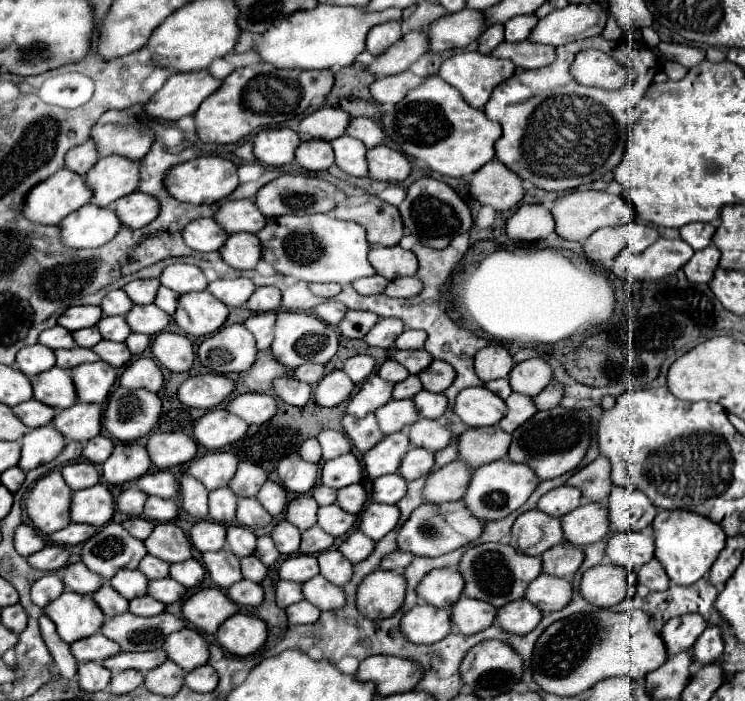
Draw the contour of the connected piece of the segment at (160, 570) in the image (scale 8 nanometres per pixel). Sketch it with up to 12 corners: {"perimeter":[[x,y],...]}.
{"perimeter":[[153,555],[143,557],[139,569],[147,579],[169,575],[169,563]]}

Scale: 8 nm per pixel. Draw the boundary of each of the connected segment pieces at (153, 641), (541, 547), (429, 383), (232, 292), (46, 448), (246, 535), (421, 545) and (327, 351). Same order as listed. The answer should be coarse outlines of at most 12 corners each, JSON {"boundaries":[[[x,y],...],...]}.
{"boundaries":[[[171,613],[105,619],[123,651],[153,651],[185,623]],[[539,509],[521,513],[511,545],[541,555],[563,541],[561,519]],[[433,361],[419,379],[427,391],[443,393],[455,381],[455,369]],[[219,279],[209,283],[227,307],[241,307],[255,291],[251,279]],[[37,427],[21,439],[23,471],[53,461],[65,447],[55,427]],[[227,527],[227,545],[237,557],[253,555],[251,529]],[[461,499],[423,503],[401,551],[439,557],[477,541],[485,523]],[[303,311],[277,313],[273,355],[285,367],[327,363],[339,339]]]}

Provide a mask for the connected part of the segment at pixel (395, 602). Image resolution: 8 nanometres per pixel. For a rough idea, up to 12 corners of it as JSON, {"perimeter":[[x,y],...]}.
{"perimeter":[[377,569],[357,589],[369,619],[391,617],[405,601],[407,581]]}

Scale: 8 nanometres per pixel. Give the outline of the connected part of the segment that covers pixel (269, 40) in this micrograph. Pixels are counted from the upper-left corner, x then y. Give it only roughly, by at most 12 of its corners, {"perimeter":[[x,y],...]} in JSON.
{"perimeter":[[317,5],[255,47],[279,69],[341,69],[399,9]]}

